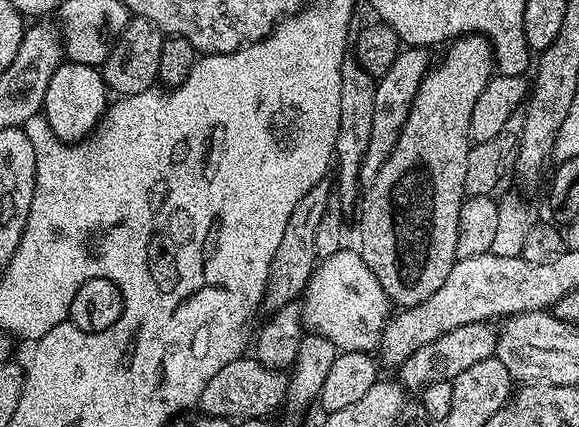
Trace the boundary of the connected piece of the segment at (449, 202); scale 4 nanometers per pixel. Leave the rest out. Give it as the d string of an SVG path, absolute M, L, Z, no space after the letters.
M481 35L455 37L453 41L445 46L445 49L446 54L439 61L437 58L436 63L431 64L430 68L427 69L424 79L420 83L420 87L410 104L410 114L404 123L402 132L398 134L392 151L386 156L386 161L380 167L376 179L365 190L364 196L360 201L362 218L358 221L358 233L362 236L362 245L360 244L362 258L364 259L364 263L368 263L372 275L376 275L376 279L380 279L380 287L384 287L384 291L390 296L391 302L398 307L415 305L424 299L428 299L428 295L433 295L444 284L444 279L448 279L448 271L452 271L456 260L456 227L460 223L460 207L464 198L467 196L464 171L466 170L472 144L469 138L468 119L472 119L472 107L476 103L476 99L480 99L480 91L484 91L484 87L488 87L490 78L495 76L496 73L494 46L491 45L486 37Z

